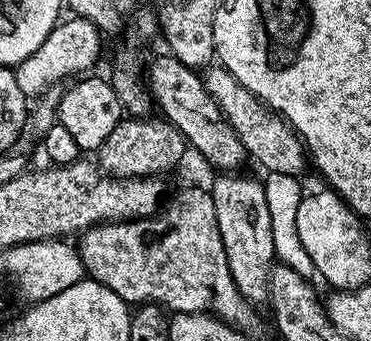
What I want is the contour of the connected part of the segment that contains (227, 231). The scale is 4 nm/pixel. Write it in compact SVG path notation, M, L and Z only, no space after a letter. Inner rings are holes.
M216 174L216 179L209 184L209 190L213 197L213 209L217 209L217 229L221 229L229 273L233 273L237 289L250 303L262 305L268 302L271 294L271 269L277 263L272 218L269 217L263 183L243 174Z

